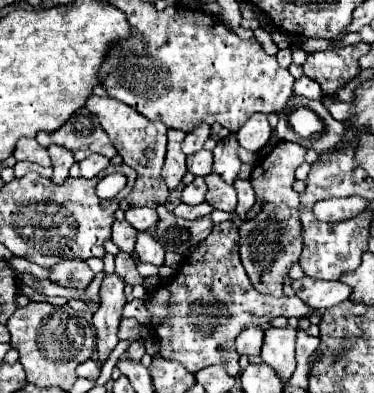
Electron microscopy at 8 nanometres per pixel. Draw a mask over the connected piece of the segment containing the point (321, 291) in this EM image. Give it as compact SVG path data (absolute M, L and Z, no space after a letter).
M304 277L298 281L292 281L292 287L304 303L316 309L330 309L350 299L352 295L352 289L342 281L320 281L320 279Z

